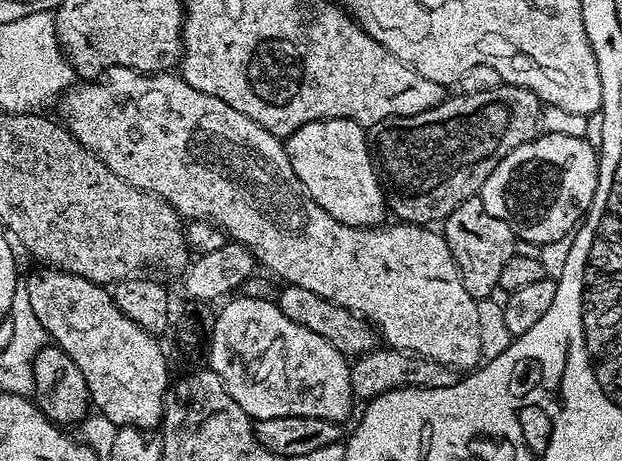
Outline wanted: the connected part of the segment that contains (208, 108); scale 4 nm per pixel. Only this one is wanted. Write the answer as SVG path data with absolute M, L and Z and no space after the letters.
M115 67L105 70L100 79L89 79L81 84L85 85L74 84L66 89L59 98L63 124L80 145L90 149L112 173L119 175L119 179L131 183L142 193L153 193L156 197L163 198L167 203L171 203L184 218L212 221L214 225L225 231L226 238L245 245L262 266L265 264L275 276L282 277L285 285L307 287L307 291L315 291L315 295L319 295L325 301L335 303L339 307L357 314L358 317L364 317L380 334L386 346L404 349L406 353L418 353L427 359L435 359L440 365L448 365L454 371L472 371L478 368L482 355L479 347L477 301L471 295L467 295L467 287L463 287L463 279L459 275L459 267L451 255L451 247L447 247L444 236L438 230L436 233L436 228L408 223L392 223L393 225L386 224L384 227L356 229L339 223L334 217L327 215L327 211L323 211L323 207L319 207L315 203L315 199L311 199L311 195L303 187L299 175L295 175L295 171L287 159L282 138L275 136L274 133L268 133L259 123L247 119L247 115L243 115L239 111L235 111L235 107L223 103L223 99L215 99L203 91L195 91L195 87L191 87L180 75L174 75L172 72L150 75L137 73L134 69L127 67Z

